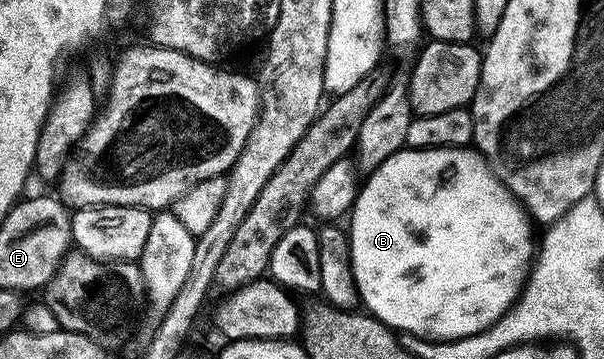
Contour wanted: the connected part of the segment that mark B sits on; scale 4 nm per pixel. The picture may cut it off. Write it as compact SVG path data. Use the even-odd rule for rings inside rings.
M406 147L395 155L391 155L379 168L372 170L366 177L369 178L367 178L366 181L364 178L363 184L360 186L357 194L357 199L353 202L352 210L347 217L347 222L349 221L349 229L347 228L347 236L349 239L349 267L353 271L353 279L355 281L355 287L357 288L360 304L364 306L372 316L376 317L378 321L382 321L384 325L388 325L390 329L400 331L402 334L410 333L416 337L425 337L429 341L457 341L460 337L470 337L476 333L483 332L485 329L490 329L490 327L513 306L514 301L520 296L525 286L525 282L529 276L529 270L535 260L535 237L533 241L533 233L529 230L527 225L529 221L525 211L521 209L518 204L515 204L513 195L498 181L497 176L489 170L489 166L481 154L469 147L464 149L410 149Z

